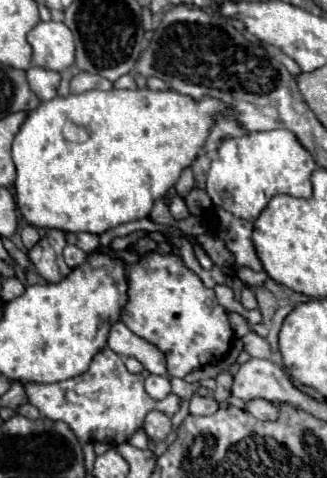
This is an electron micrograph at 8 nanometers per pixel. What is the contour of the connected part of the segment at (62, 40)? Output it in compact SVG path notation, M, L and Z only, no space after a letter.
M40 21L30 33L28 43L32 45L32 63L50 71L62 73L74 63L74 39L72 31L64 23Z

